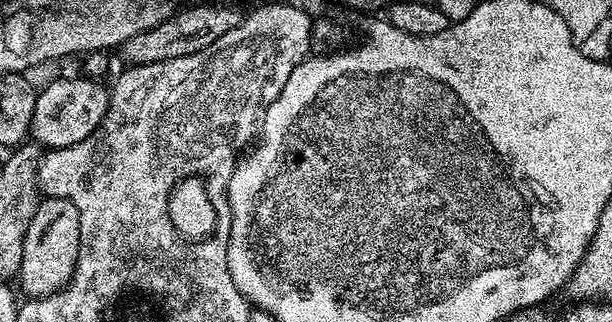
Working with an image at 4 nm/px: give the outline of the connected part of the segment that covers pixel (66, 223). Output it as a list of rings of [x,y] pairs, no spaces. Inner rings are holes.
[[[45,197],[38,200],[37,210],[23,239],[20,292],[25,292],[26,298],[46,297],[58,289],[64,289],[73,277],[78,255],[79,211],[75,211],[75,203],[71,203],[66,197]]]

